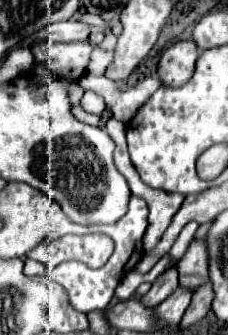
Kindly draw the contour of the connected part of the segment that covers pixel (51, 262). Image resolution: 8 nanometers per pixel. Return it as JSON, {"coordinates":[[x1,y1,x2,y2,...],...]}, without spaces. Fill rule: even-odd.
{"coordinates":[[66,235,56,241,42,241,40,247,26,253,52,271,62,261,82,261,86,265,104,265,114,253,114,241,108,235]]}

